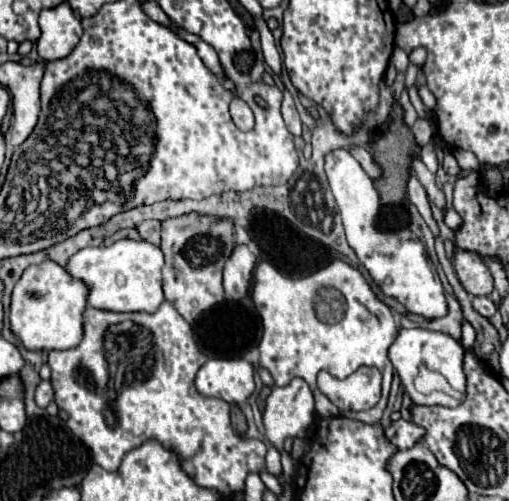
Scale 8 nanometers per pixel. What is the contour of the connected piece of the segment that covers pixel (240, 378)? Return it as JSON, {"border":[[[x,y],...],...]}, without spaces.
{"border":[[[212,358],[196,374],[198,392],[236,406],[250,398],[254,386],[254,366],[244,358]]]}

